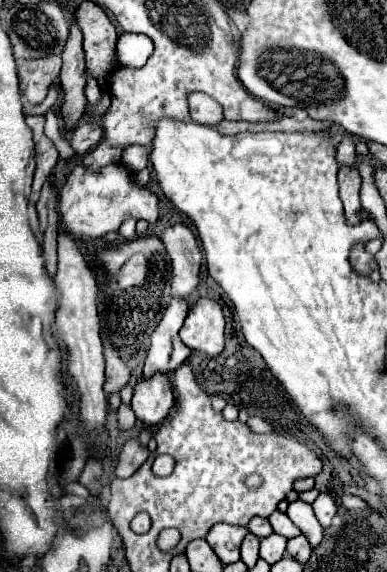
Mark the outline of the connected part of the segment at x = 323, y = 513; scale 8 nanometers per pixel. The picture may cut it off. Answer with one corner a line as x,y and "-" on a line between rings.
320,494
320,496
314,500
312,508
314,508
314,514
316,514
316,518
320,520
320,524
322,524
324,528
330,526
332,518
334,518
334,514
336,514
336,510
338,510
338,508
336,508
336,502
334,502
334,498
332,498
330,494

